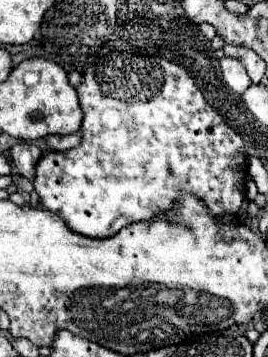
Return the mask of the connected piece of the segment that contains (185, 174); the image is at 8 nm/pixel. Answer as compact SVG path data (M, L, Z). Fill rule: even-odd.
M112 51L98 63L86 67L76 91L84 111L80 127L82 139L78 147L70 151L44 153L34 179L42 207L60 215L68 229L84 237L106 239L126 225L154 221L160 213L172 209L182 193L204 199L212 215L234 215L244 207L248 177L244 141L224 123L218 111L206 103L184 67L160 57Z

